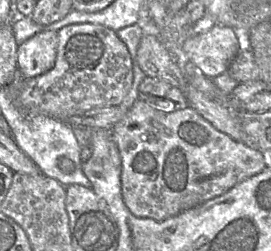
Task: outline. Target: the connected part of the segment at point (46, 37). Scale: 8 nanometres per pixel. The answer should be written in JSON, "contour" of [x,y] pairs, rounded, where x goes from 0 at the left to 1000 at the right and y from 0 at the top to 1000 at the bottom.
{"contour":[[[155,124],[66,179],[70,295],[92,311],[118,311],[181,283],[203,251],[210,183],[207,124]]]}

